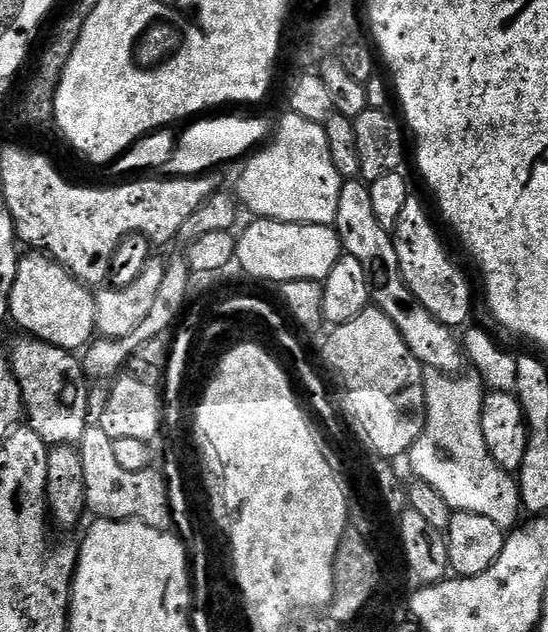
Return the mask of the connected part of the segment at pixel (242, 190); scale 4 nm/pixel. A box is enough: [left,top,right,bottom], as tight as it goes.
[235,110,343,225]

